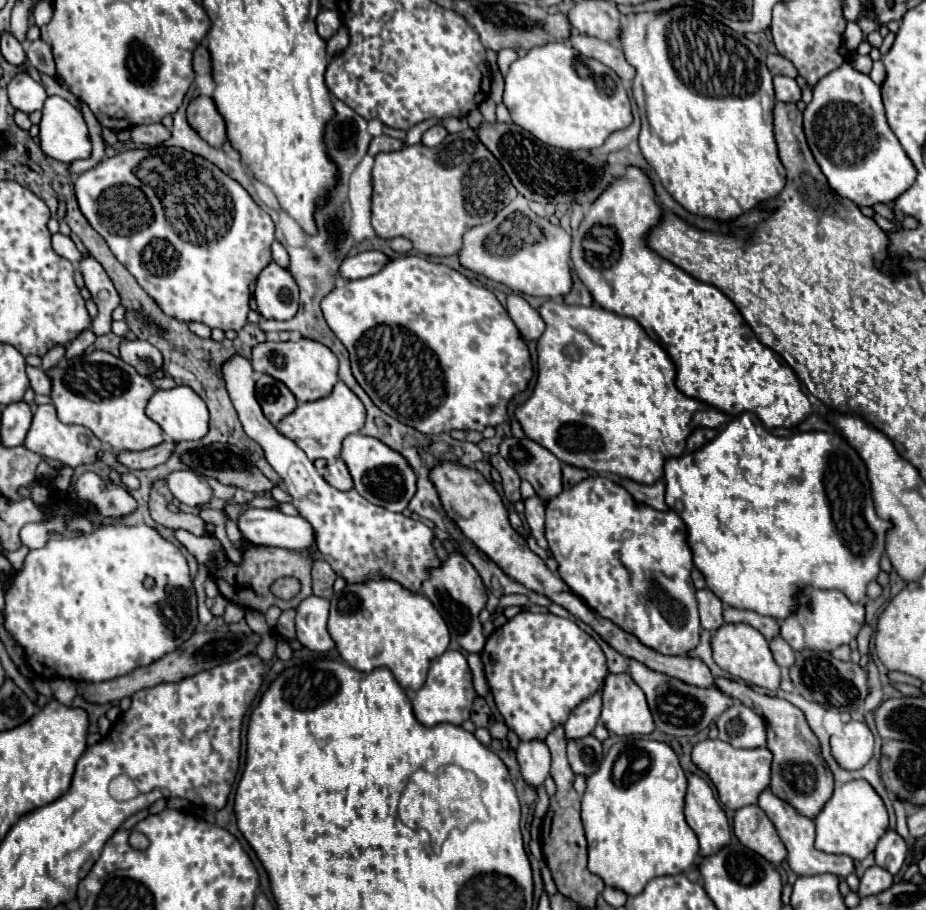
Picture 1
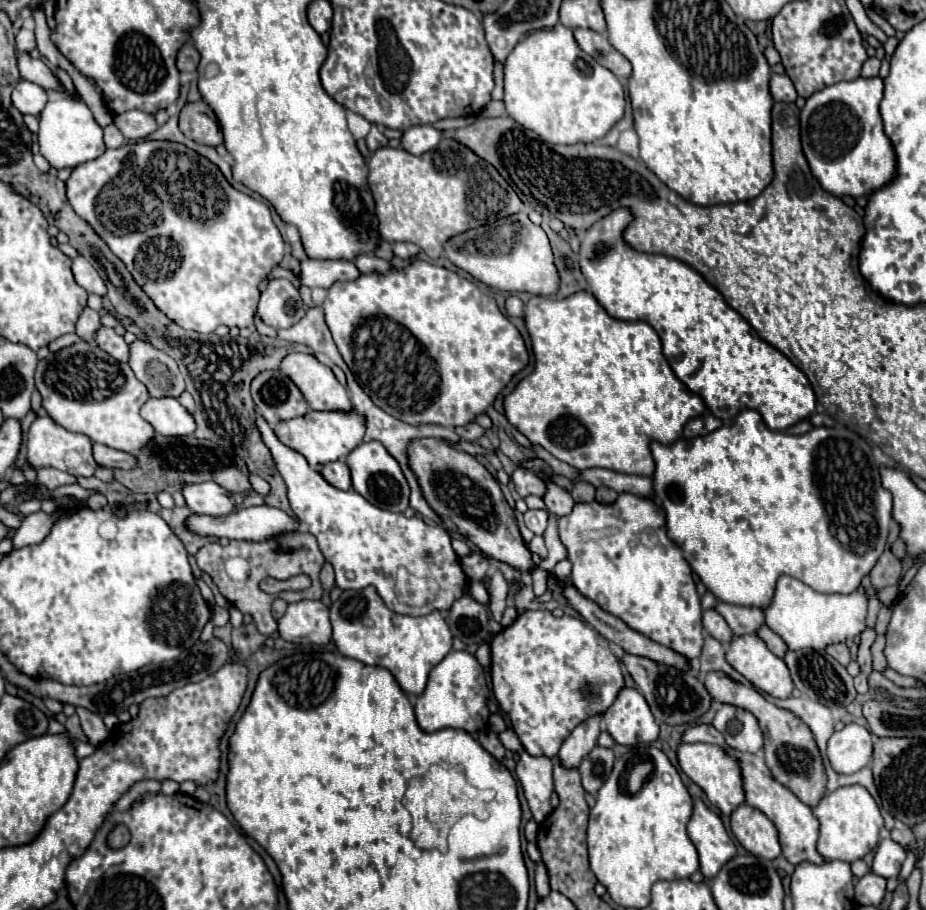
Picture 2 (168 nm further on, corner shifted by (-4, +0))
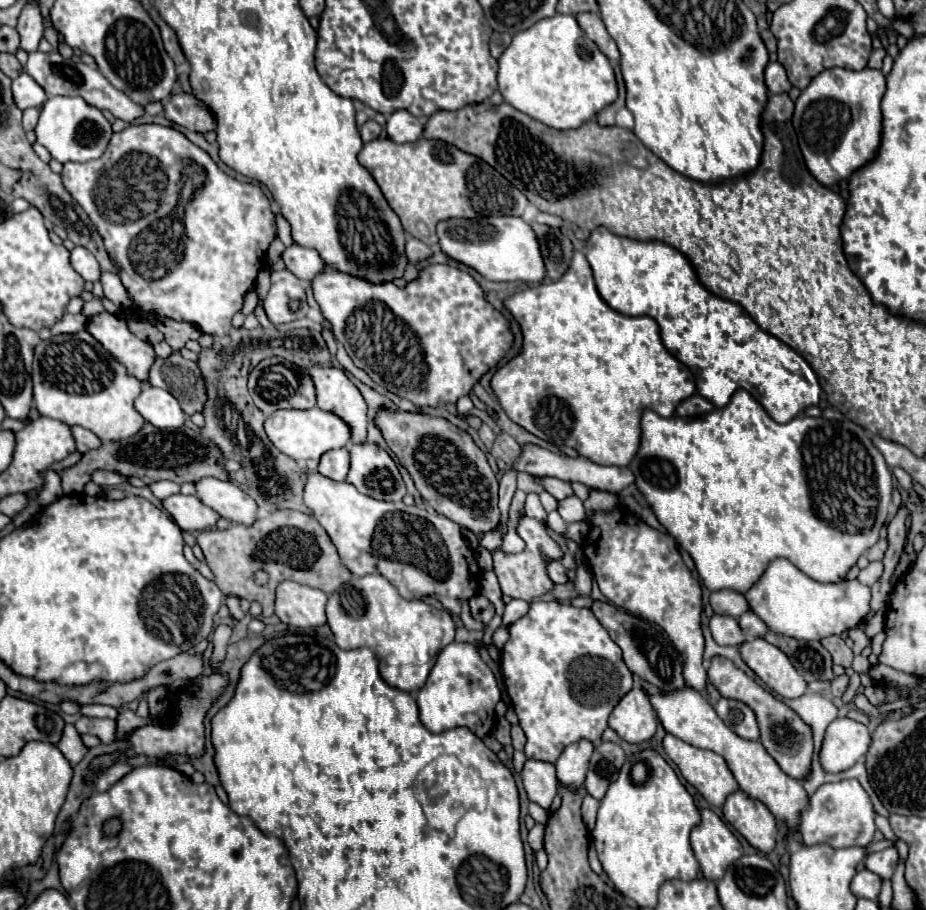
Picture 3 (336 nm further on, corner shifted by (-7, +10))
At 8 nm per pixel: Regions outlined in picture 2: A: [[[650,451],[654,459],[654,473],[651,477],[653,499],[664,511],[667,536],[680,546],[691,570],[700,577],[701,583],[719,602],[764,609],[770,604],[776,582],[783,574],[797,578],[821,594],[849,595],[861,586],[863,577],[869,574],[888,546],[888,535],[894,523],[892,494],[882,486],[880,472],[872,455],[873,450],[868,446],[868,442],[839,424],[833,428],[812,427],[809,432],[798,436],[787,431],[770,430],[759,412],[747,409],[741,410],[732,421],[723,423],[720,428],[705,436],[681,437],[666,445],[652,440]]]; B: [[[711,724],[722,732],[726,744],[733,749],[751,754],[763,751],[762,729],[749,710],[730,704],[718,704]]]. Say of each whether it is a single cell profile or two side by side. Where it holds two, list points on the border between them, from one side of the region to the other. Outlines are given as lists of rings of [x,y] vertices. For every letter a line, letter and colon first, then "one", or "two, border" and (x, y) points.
A: one
B: one

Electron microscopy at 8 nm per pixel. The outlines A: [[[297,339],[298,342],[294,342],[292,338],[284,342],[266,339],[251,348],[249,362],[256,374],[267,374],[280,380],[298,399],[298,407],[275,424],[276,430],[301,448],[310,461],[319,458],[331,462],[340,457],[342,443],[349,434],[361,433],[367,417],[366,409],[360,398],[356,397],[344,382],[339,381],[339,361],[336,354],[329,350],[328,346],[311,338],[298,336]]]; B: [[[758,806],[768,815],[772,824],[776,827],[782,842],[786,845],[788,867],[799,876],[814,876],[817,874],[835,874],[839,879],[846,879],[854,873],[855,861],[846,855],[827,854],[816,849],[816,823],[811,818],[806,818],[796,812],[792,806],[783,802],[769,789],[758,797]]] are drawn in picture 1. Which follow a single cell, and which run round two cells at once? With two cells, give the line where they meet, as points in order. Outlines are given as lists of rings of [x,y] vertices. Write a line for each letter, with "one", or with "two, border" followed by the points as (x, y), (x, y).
A: two, border (339, 381), (326, 395), (298, 403)
B: one

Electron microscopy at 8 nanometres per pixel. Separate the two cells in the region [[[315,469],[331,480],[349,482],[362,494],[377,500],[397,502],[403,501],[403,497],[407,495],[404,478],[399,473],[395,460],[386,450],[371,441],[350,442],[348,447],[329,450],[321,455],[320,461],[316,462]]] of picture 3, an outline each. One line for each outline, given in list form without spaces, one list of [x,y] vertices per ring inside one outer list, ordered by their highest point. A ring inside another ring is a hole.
[[[349,443],[350,469],[346,482],[359,492],[382,501],[403,501],[406,485],[395,460],[378,444]]]
[[[348,447],[329,450],[321,455],[320,461],[316,462],[315,469],[323,476],[336,481],[346,481],[350,469],[350,451]]]

